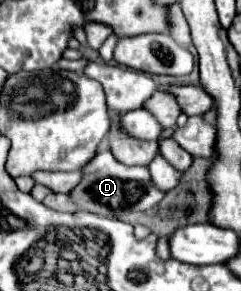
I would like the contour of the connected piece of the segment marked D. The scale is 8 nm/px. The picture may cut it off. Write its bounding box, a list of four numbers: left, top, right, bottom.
[71,150,165,216]

